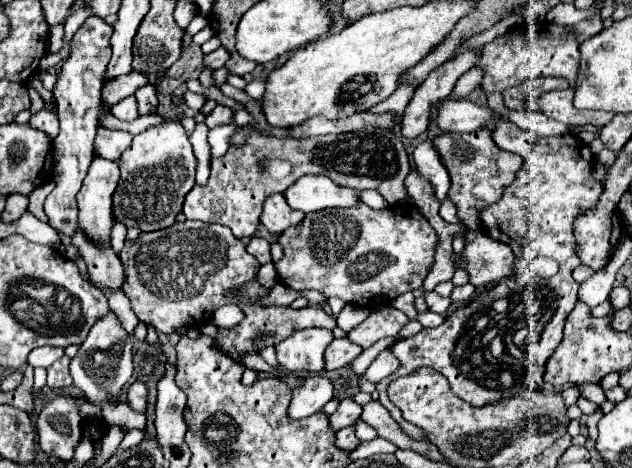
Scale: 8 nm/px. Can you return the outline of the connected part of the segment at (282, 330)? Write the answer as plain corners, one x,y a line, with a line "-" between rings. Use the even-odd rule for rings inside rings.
238,303
238,307
244,311
244,319
232,329
218,327
218,333
214,337
214,347
224,351
228,357
232,357
232,361
236,361
240,365
244,365
242,363
244,351
258,353
260,349
264,349
268,345
278,345
280,341
284,341
288,335
292,335
298,329
306,329
306,327
334,329
336,327
336,319
326,315
324,309
320,309
320,307
304,307
300,311
296,311
292,307
260,307
260,303
248,303
248,305

